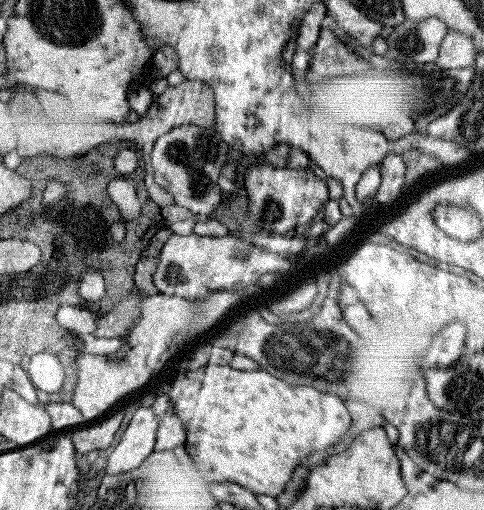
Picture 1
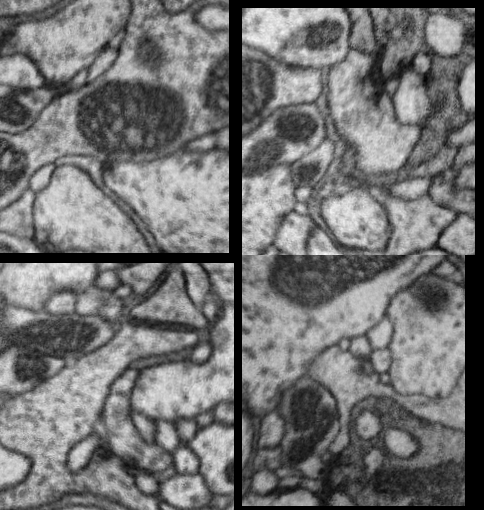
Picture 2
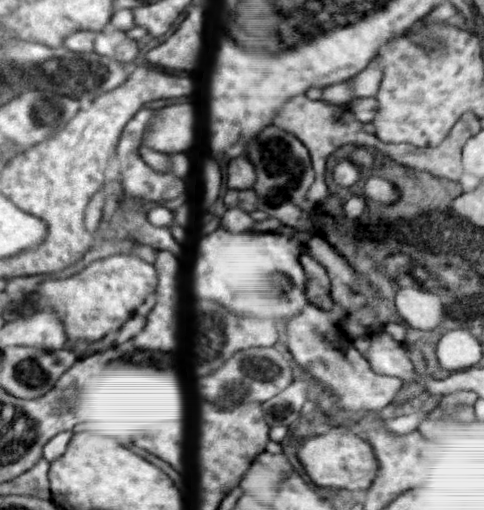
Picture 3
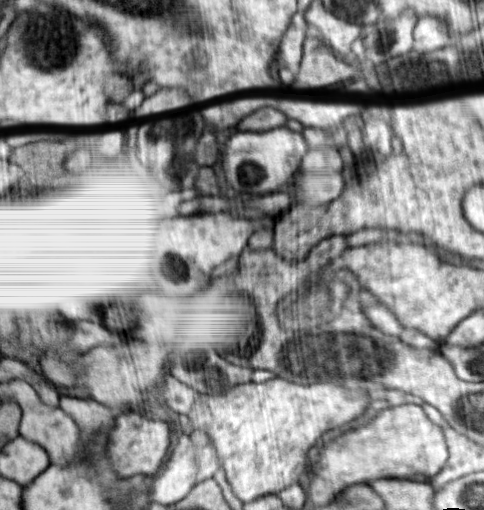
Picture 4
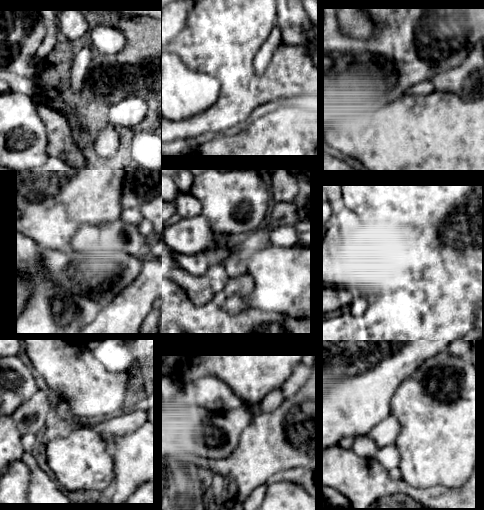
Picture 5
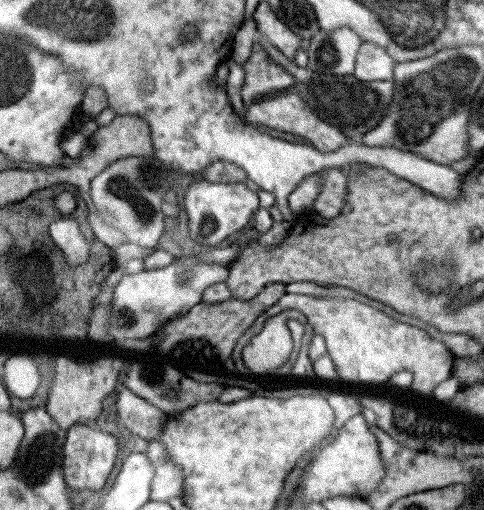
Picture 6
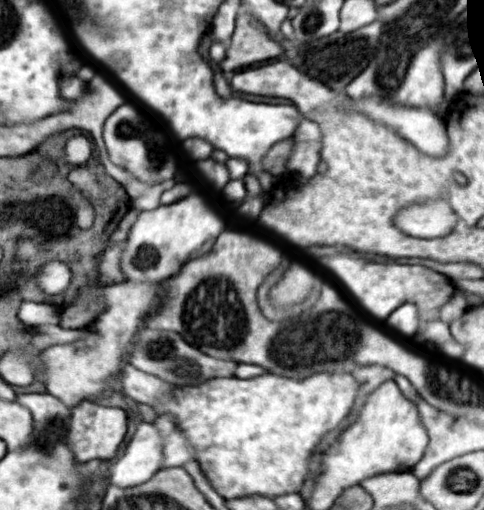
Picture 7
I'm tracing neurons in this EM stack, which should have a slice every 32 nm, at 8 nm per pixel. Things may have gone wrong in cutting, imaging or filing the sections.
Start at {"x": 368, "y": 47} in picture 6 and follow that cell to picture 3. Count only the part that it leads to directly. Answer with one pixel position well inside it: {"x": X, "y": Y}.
{"x": 82, "y": 41}

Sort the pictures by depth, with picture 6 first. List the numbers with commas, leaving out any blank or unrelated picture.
6, 1, 7, 4, 5, 2, 3

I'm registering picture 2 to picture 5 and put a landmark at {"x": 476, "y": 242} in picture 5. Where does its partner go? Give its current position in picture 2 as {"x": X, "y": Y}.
{"x": 312, "y": 292}

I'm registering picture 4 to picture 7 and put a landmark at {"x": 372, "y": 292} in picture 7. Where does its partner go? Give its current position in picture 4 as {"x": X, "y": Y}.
{"x": 446, "y": 296}

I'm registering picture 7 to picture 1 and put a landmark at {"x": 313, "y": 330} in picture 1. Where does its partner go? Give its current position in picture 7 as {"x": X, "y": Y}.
{"x": 317, "y": 318}

